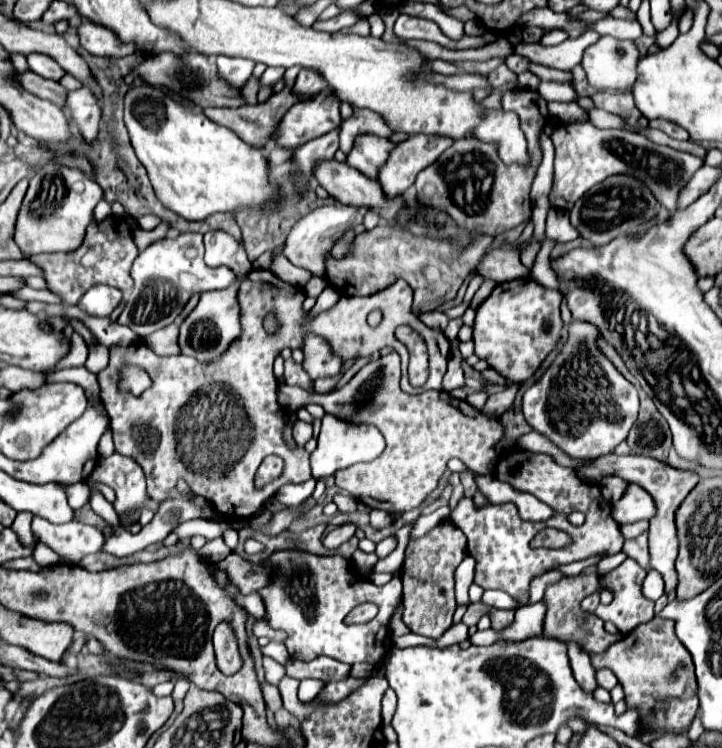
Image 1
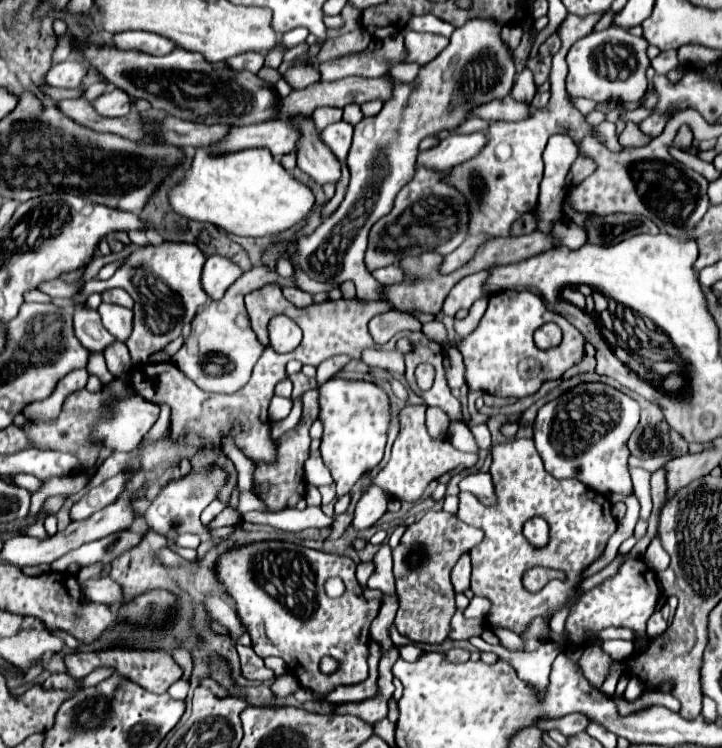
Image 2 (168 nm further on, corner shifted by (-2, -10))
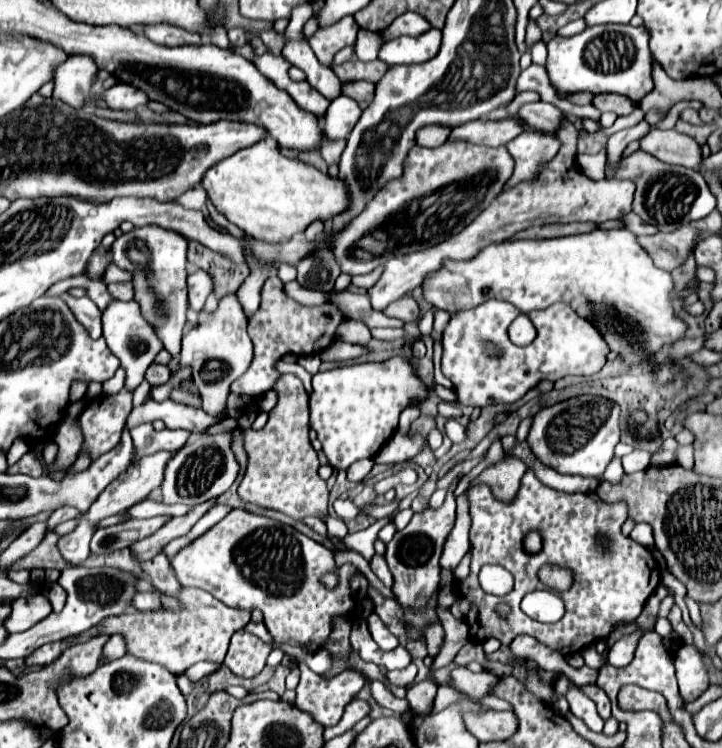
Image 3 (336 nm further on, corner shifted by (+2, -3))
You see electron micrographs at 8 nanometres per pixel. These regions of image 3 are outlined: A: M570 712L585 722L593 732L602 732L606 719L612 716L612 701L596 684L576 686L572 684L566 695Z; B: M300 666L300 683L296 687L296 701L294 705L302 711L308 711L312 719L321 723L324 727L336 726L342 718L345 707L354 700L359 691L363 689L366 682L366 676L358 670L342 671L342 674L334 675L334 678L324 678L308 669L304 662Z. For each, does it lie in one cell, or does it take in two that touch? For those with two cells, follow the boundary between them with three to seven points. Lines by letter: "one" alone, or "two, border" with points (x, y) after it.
A: two, border (579, 687), (594, 702), (598, 714), (604, 720)
B: one

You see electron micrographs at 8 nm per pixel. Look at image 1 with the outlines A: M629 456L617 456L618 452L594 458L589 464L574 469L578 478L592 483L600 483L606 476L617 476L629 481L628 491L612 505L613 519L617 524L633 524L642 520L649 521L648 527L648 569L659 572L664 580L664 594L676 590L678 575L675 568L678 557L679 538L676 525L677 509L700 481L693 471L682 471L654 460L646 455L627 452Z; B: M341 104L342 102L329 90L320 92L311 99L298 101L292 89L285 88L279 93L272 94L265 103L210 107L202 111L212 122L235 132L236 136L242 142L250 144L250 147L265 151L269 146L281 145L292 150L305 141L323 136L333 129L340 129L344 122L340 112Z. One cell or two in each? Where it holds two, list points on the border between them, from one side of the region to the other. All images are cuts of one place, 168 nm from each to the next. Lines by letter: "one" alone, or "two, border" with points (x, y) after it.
A: two, border (629, 483), (634, 482), (640, 485), (655, 501), (656, 513), (650, 521)
B: two, border (297, 100), (284, 114), (279, 124), (279, 134), (275, 140), (277, 144)

